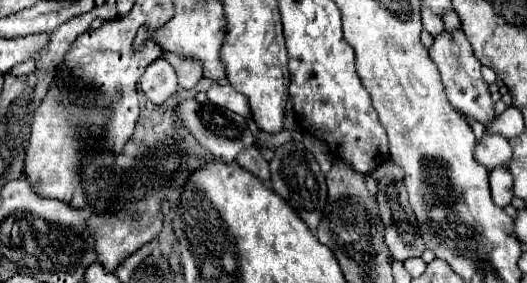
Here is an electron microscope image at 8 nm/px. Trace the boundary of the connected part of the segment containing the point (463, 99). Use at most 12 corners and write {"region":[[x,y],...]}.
{"region":[[461,27],[435,35],[427,51],[445,95],[489,123],[493,111],[481,63]]}

